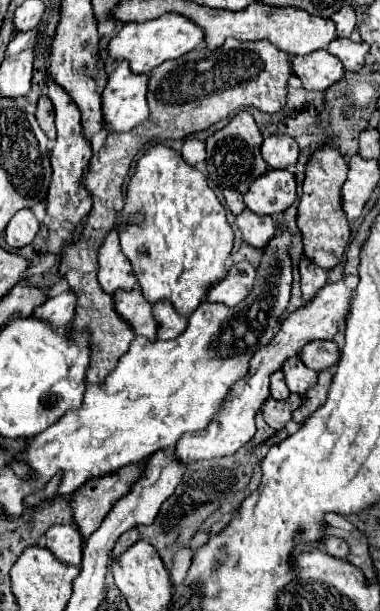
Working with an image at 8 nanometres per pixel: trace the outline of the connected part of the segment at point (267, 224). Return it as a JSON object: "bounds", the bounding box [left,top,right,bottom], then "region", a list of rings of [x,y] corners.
{"bounds":[236,210,276,248],"region":[[[244,210],[236,216],[236,226],[240,228],[244,242],[248,242],[254,248],[266,246],[266,242],[276,232],[276,222],[272,216],[258,216],[250,210]]]}

